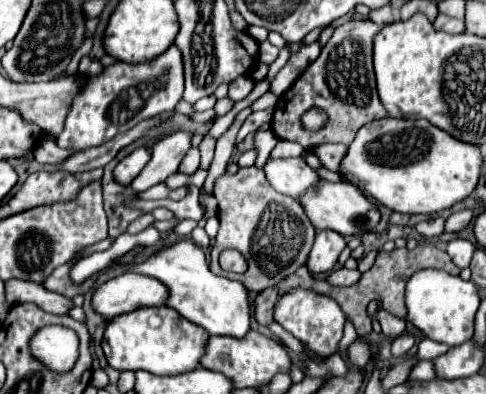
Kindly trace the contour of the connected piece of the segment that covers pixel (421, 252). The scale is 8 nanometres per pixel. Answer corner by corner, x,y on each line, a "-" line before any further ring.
417,245
411,251
407,247
401,247
401,249
395,247
389,253
381,249
379,251
379,259
373,263
373,267
367,273
363,273
363,277
361,277
361,281
357,285
351,285
351,287
335,287
335,285
331,285
325,279
323,281
317,279
313,283
313,287
309,287
309,289
317,289
319,293
325,293
325,295
333,297
341,305
341,309
345,311
345,315
353,321
353,325
357,329
357,335
359,337
365,337
365,335
371,333
371,317
367,313
367,305
375,297
379,297
383,301
383,309
385,311
389,311
389,313
393,313
397,317
405,317
405,297
403,297
405,295
405,281
409,279
411,273
415,273
417,269
425,269
425,267
437,267
437,269
443,269
443,271
447,271
451,275
459,275
459,269
453,265
453,261
449,259
449,255
443,249
439,249
439,247

